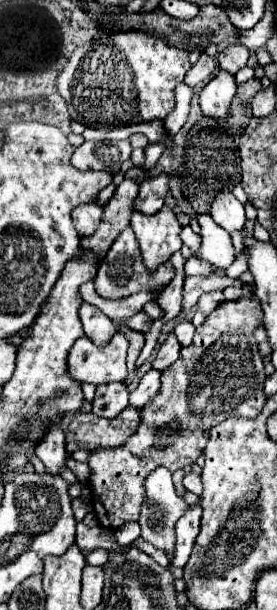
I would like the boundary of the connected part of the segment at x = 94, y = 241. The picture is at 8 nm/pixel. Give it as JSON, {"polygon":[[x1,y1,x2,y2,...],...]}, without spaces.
{"polygon":[[122,180,114,196,104,206,98,230,92,236,82,238,84,246,90,246,92,250,108,250,112,246,116,236,130,224,130,216,134,212,134,200,138,198,138,188,140,184,136,180]]}

